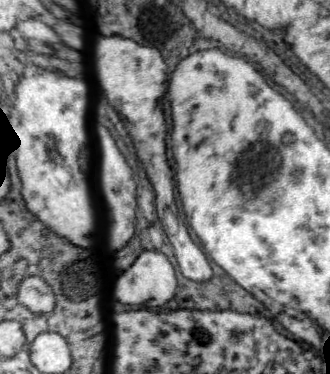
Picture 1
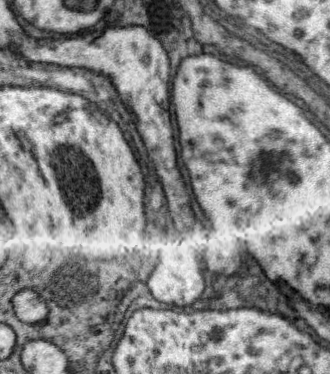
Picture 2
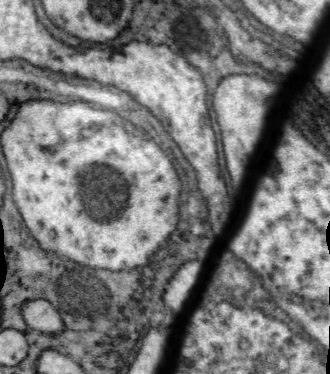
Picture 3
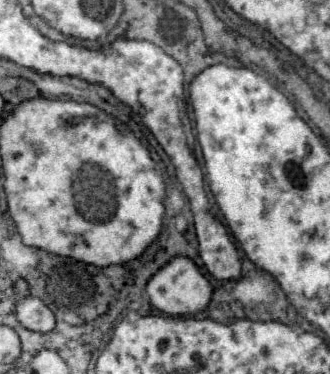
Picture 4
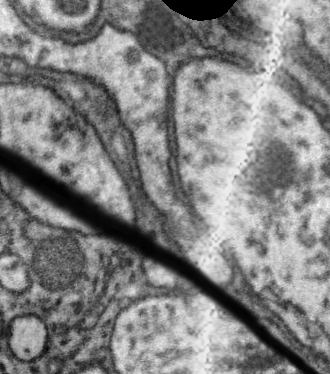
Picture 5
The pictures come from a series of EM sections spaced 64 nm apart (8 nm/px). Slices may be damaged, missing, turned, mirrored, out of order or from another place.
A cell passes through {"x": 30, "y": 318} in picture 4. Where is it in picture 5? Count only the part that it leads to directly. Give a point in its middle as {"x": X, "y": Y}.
{"x": 12, "y": 272}

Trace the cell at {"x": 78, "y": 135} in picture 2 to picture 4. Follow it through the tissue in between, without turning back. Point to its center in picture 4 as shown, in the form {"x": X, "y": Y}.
{"x": 77, "y": 186}

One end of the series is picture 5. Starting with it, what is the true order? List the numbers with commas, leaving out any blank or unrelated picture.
5, 1, 2, 3, 4

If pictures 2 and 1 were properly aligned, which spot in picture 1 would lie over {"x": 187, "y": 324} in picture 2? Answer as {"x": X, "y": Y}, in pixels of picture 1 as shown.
{"x": 164, "y": 327}

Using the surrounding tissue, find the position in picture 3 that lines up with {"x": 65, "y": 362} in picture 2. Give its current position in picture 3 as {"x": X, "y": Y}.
{"x": 76, "y": 372}

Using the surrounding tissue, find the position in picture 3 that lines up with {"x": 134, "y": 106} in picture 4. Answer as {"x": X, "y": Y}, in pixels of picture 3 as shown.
{"x": 157, "y": 118}

